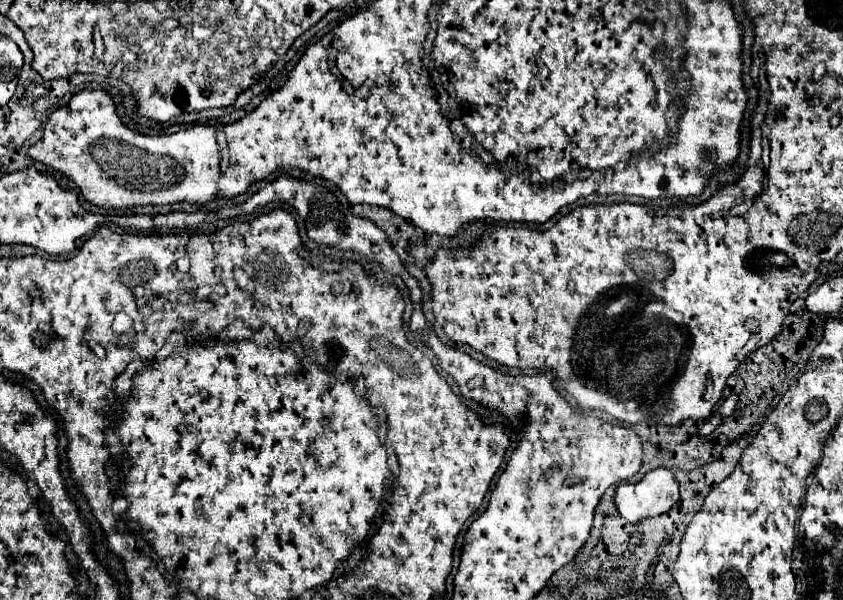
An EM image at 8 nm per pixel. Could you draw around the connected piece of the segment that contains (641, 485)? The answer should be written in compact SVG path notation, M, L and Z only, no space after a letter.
M664 467L646 473L644 479L636 485L618 485L614 493L618 513L630 523L638 523L646 517L656 517L670 511L678 499L678 483L672 471Z

